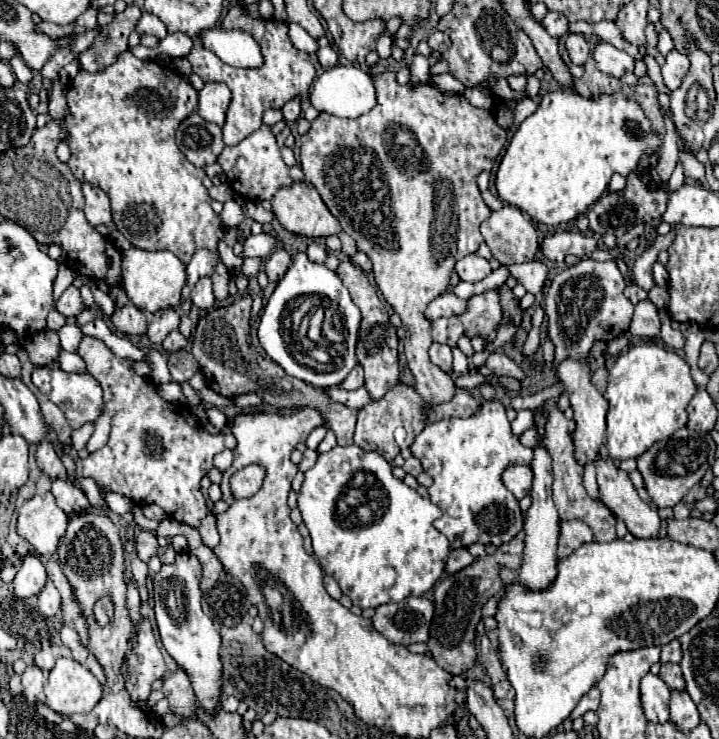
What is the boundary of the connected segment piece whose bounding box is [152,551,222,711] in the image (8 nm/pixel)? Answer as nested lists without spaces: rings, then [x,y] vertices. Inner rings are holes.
[[[184,551],[176,553],[174,563],[164,563],[162,569],[152,577],[154,583],[154,611],[156,611],[156,623],[158,631],[164,643],[164,649],[170,657],[188,673],[198,705],[202,705],[206,711],[212,711],[220,705],[220,675],[222,675],[222,663],[220,663],[220,633],[214,629],[214,623],[208,615],[202,611],[202,565],[196,555]]]

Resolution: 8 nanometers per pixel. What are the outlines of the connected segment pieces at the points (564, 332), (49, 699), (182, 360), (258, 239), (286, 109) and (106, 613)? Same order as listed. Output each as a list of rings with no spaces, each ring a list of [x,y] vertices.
[[[580,259],[576,265],[558,273],[550,289],[546,293],[546,315],[548,315],[548,337],[556,347],[552,371],[558,373],[558,365],[566,361],[566,357],[574,357],[574,361],[582,361],[582,357],[590,355],[594,341],[612,341],[622,335],[630,327],[630,317],[634,313],[634,305],[624,297],[624,279],[612,261],[594,261]]]
[[[58,659],[46,685],[46,705],[60,715],[88,713],[102,697],[100,681],[78,661]]]
[[[184,349],[168,355],[168,367],[170,367],[170,373],[172,373],[174,381],[178,381],[178,383],[192,379],[200,371],[198,361],[194,361],[192,353],[188,353]]]
[[[260,233],[260,235],[250,235],[244,241],[244,251],[242,251],[243,258],[261,258],[264,259],[272,253],[272,249],[276,247],[276,239],[272,235]]]
[[[292,99],[290,103],[286,103],[284,107],[282,107],[282,113],[284,113],[284,119],[288,121],[288,123],[294,123],[300,115],[302,115],[302,107],[300,107],[300,99]]]
[[[108,597],[100,599],[100,601],[94,605],[94,615],[96,615],[96,619],[98,619],[100,625],[108,623],[108,621],[112,619],[112,613],[114,613],[114,605],[110,603]]]

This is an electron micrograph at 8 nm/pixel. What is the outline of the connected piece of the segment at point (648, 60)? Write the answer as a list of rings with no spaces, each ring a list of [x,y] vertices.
[[[644,55],[644,63],[646,63],[646,67],[648,67],[648,75],[650,75],[650,79],[654,81],[654,85],[656,85],[656,89],[660,91],[660,93],[670,93],[668,89],[666,89],[666,85],[664,85],[664,81],[662,81],[662,75],[660,75],[660,65],[658,65],[658,61],[652,57],[652,55]]]

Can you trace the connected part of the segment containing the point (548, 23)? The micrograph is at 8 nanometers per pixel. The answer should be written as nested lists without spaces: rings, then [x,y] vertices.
[[[548,11],[542,19],[542,25],[552,37],[562,37],[564,33],[568,33],[568,19],[556,11]]]

